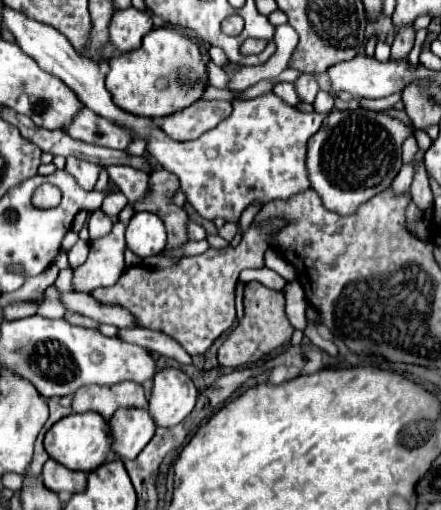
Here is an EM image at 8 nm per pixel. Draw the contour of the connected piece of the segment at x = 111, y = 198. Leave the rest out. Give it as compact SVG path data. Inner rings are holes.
M116 192L116 194L108 194L108 196L104 198L104 202L102 202L102 210L104 210L110 218L116 218L118 212L120 212L126 204L128 204L128 200L126 200L120 192Z

